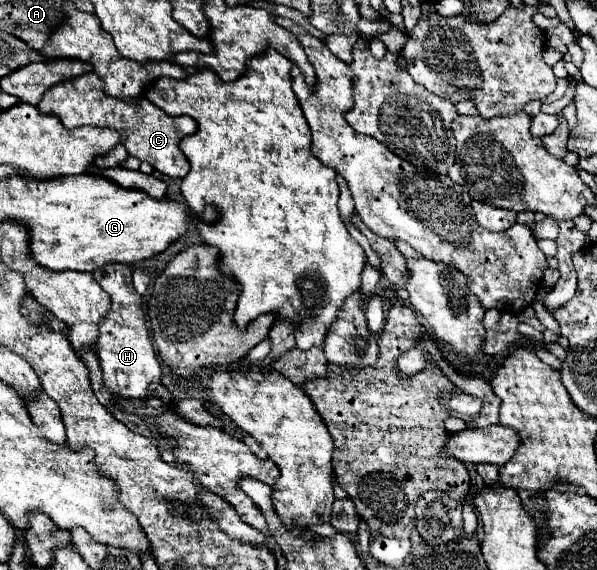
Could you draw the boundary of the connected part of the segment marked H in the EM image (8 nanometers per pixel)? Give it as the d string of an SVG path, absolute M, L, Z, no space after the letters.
M107 264L93 272L101 288L111 296L111 310L101 324L97 356L103 370L103 384L119 398L147 398L153 382L161 382L161 364L155 356L147 326L141 294L133 288L131 268L125 264Z

